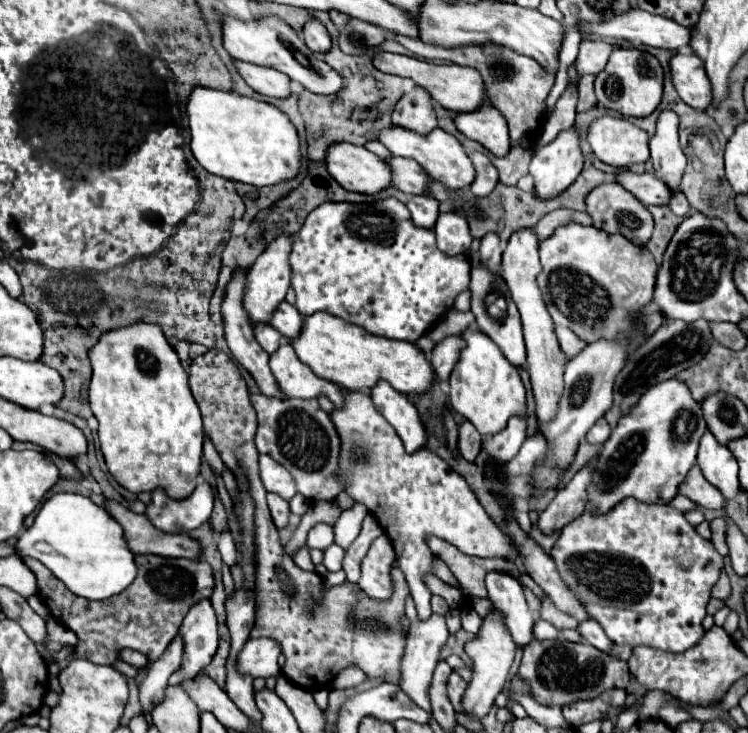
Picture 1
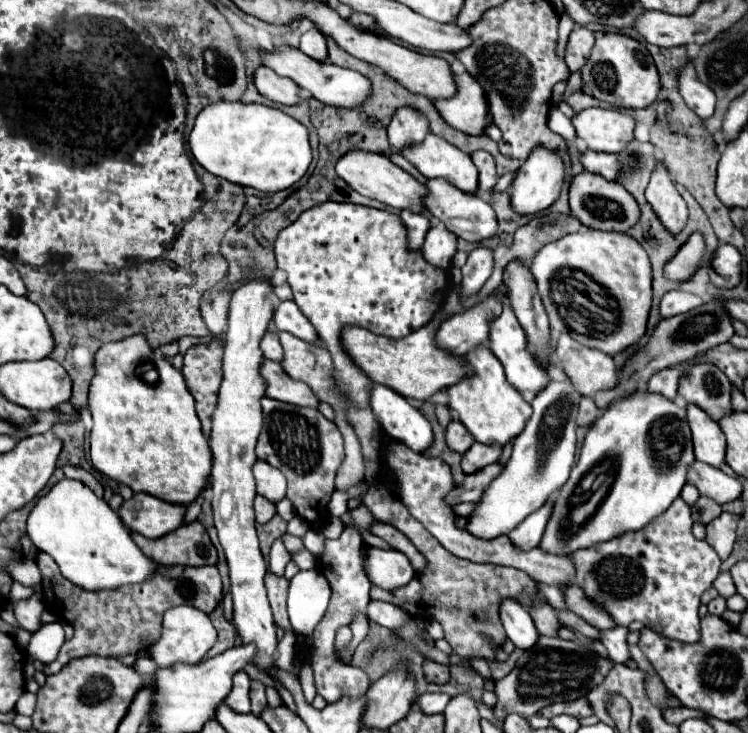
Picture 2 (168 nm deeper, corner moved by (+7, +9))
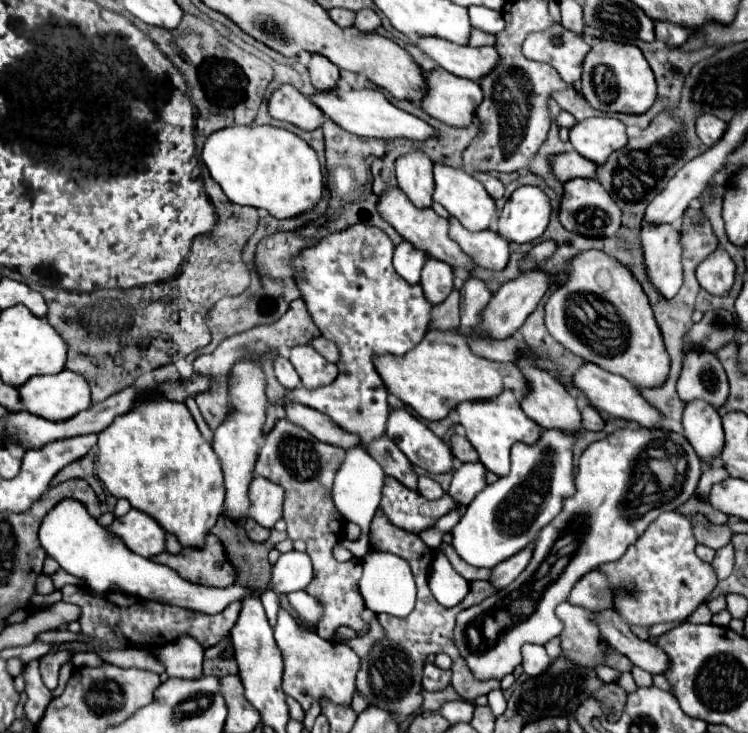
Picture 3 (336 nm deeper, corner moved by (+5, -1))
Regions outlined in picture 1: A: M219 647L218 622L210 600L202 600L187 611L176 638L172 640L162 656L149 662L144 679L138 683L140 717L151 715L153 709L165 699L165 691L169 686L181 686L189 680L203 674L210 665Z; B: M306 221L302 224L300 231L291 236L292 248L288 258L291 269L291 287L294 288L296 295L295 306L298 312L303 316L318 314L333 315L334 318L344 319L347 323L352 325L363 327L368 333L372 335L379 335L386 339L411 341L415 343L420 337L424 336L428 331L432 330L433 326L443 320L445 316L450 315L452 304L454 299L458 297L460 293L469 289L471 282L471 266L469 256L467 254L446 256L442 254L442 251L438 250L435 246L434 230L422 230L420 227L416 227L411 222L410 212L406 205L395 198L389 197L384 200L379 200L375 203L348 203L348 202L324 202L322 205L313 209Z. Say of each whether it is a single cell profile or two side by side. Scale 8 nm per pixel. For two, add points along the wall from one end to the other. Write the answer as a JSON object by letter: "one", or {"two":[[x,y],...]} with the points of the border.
{"A":{"two":[[177,636],[182,642],[181,661],[169,676],[169,685]]},"B":"one"}

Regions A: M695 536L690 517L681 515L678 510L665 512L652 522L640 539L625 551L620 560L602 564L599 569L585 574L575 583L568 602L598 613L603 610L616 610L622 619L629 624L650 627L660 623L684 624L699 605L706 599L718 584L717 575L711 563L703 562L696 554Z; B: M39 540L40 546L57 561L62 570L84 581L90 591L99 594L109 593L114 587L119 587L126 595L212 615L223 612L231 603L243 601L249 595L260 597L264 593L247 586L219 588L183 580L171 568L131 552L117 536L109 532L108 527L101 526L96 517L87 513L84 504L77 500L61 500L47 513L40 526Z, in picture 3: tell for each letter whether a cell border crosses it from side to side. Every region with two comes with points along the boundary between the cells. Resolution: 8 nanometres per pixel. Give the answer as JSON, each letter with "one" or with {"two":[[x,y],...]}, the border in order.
{"A":{"two":[[597,569],[608,579],[616,609]]},"B":"one"}

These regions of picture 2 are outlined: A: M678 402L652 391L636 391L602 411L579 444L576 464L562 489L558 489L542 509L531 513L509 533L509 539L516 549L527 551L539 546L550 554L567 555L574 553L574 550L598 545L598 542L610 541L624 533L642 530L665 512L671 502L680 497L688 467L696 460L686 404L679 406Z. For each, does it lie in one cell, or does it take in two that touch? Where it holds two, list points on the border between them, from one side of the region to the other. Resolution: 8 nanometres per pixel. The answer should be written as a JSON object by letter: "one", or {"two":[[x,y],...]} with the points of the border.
{"A":{"two":[[553,498],[550,517],[547,520],[539,545]]}}

